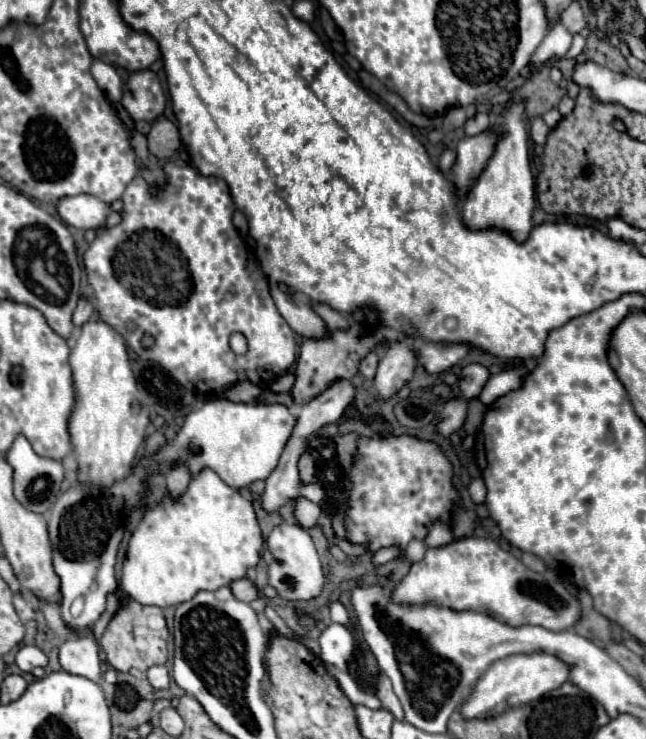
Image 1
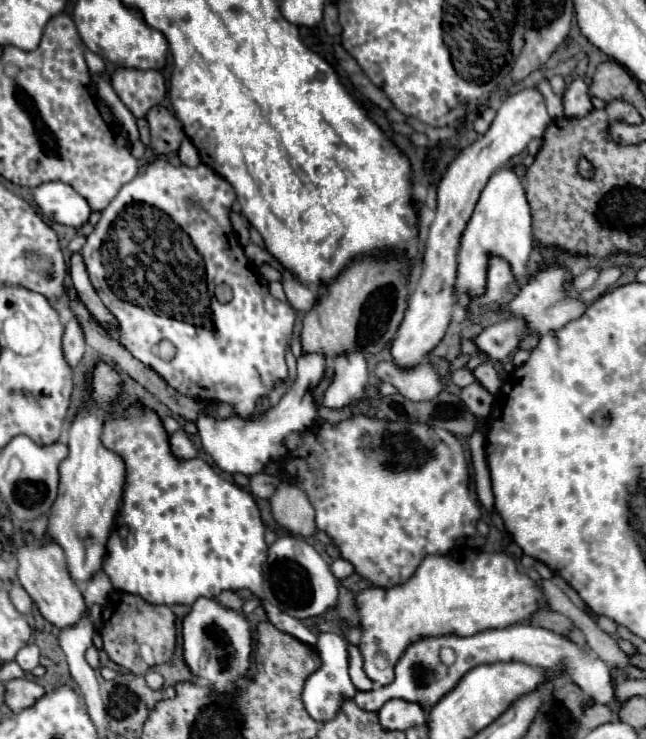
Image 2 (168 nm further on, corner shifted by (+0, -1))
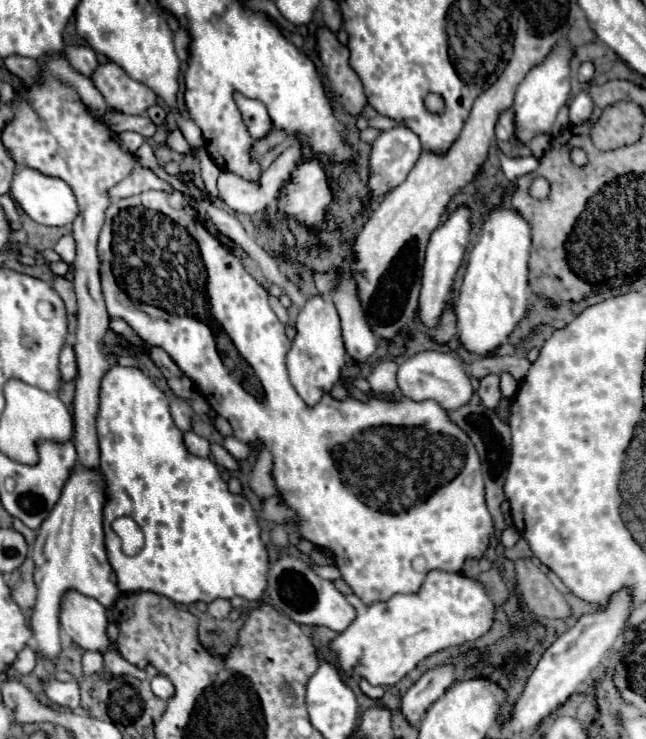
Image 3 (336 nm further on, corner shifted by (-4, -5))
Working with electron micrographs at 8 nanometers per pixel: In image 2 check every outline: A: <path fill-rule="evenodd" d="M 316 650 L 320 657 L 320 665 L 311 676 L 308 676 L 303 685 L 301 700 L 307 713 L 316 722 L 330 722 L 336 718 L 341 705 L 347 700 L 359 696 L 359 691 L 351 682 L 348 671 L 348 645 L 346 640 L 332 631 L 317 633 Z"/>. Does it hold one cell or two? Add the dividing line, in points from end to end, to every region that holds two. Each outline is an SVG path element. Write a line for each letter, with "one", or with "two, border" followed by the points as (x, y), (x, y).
A: one

